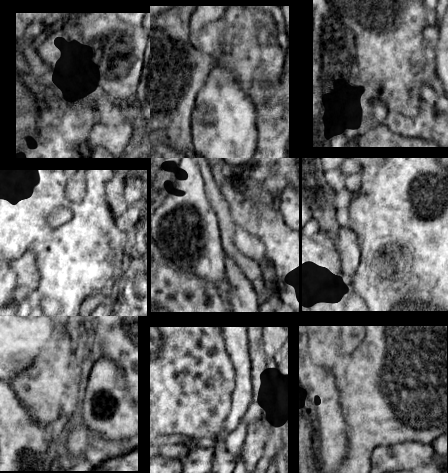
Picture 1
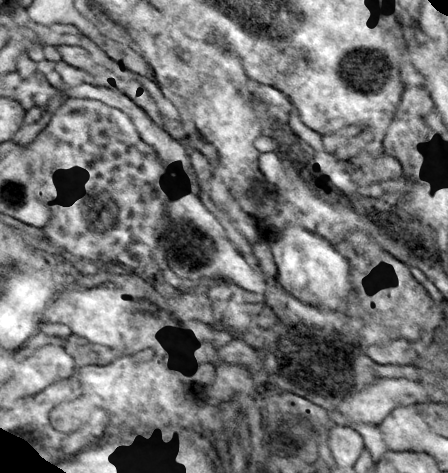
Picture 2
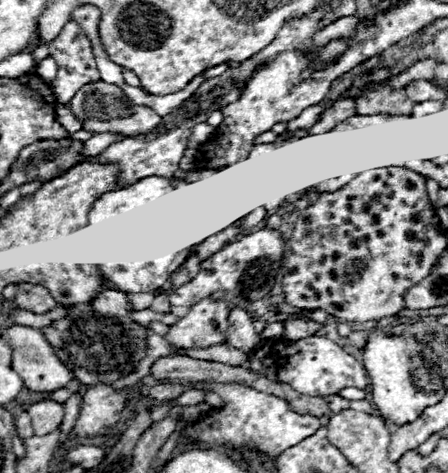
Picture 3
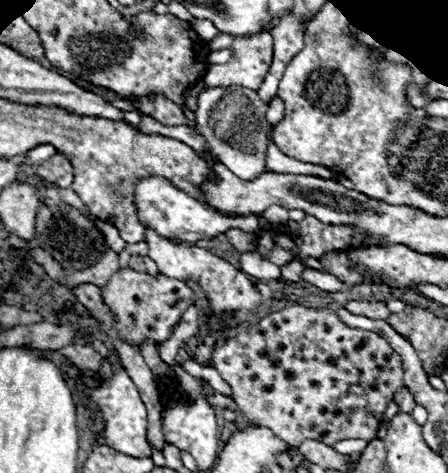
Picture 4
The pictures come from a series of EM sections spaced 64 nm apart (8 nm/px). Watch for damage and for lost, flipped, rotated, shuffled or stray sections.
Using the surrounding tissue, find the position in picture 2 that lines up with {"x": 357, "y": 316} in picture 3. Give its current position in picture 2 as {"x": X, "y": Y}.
{"x": 81, "y": 253}

